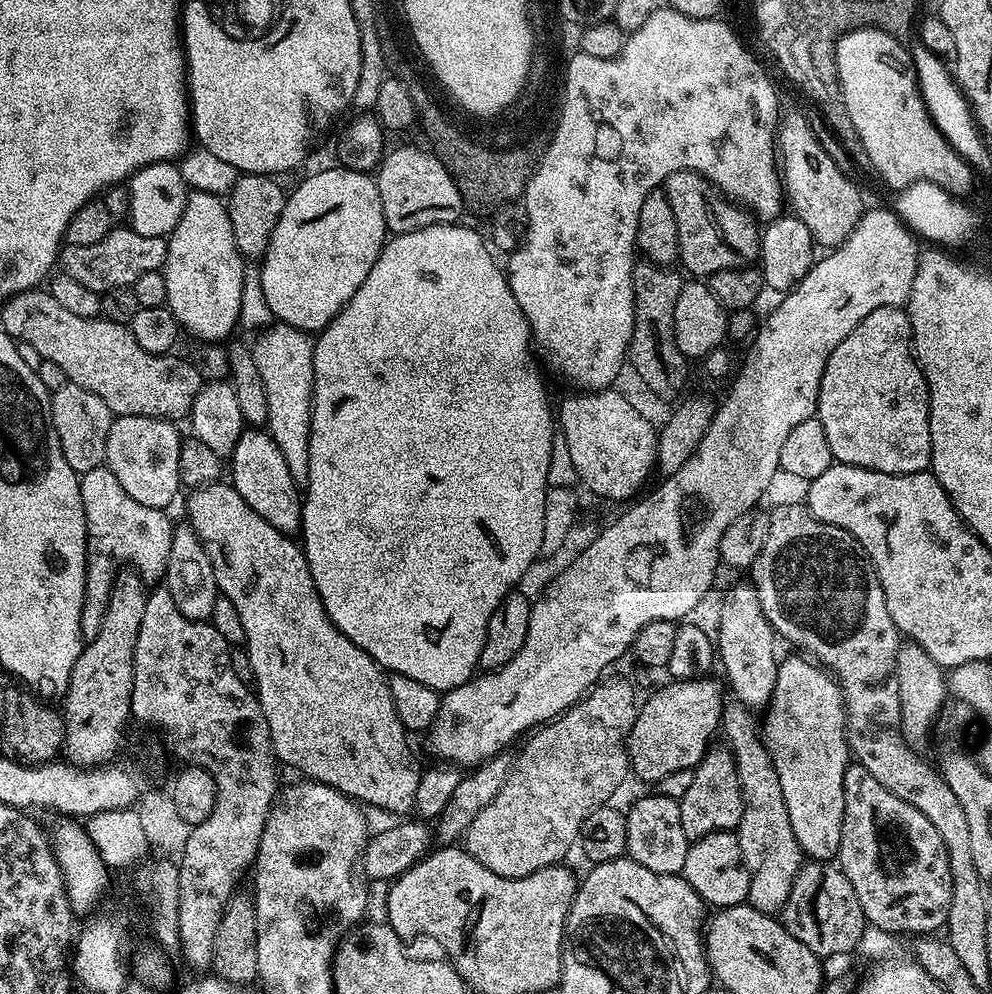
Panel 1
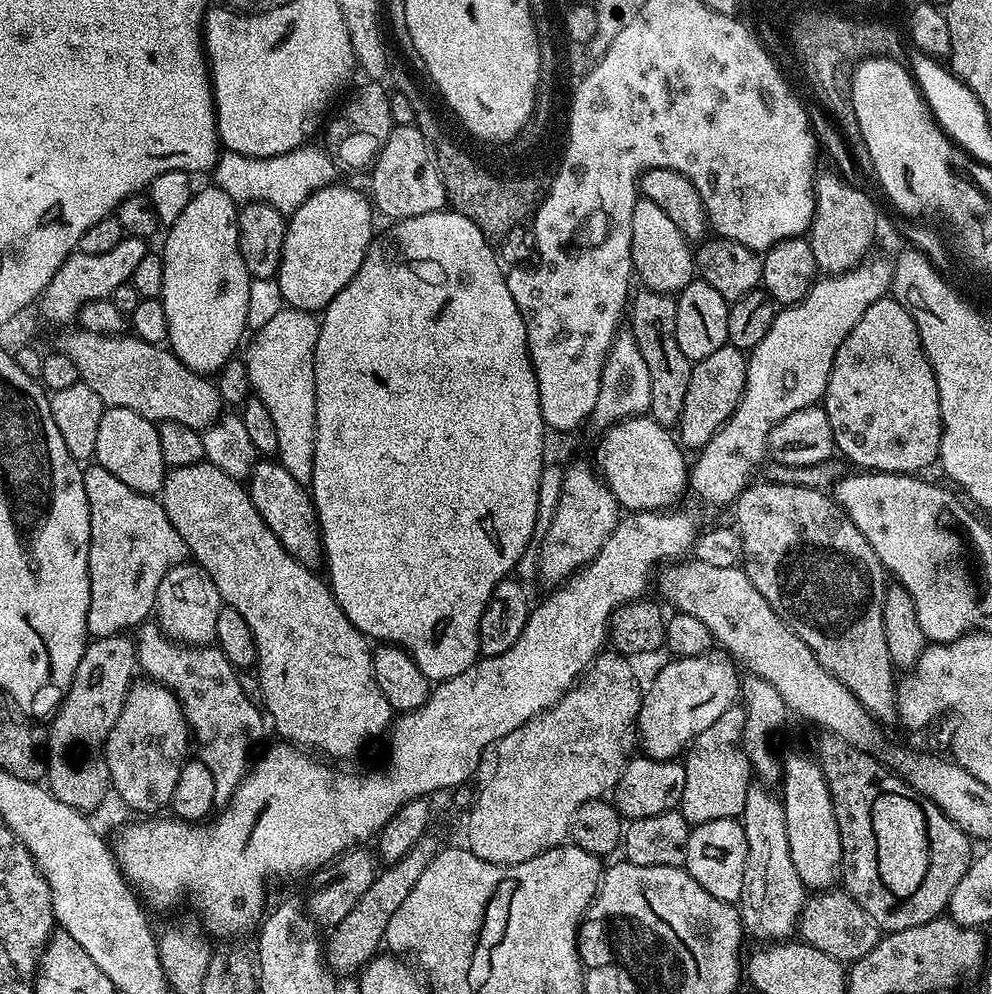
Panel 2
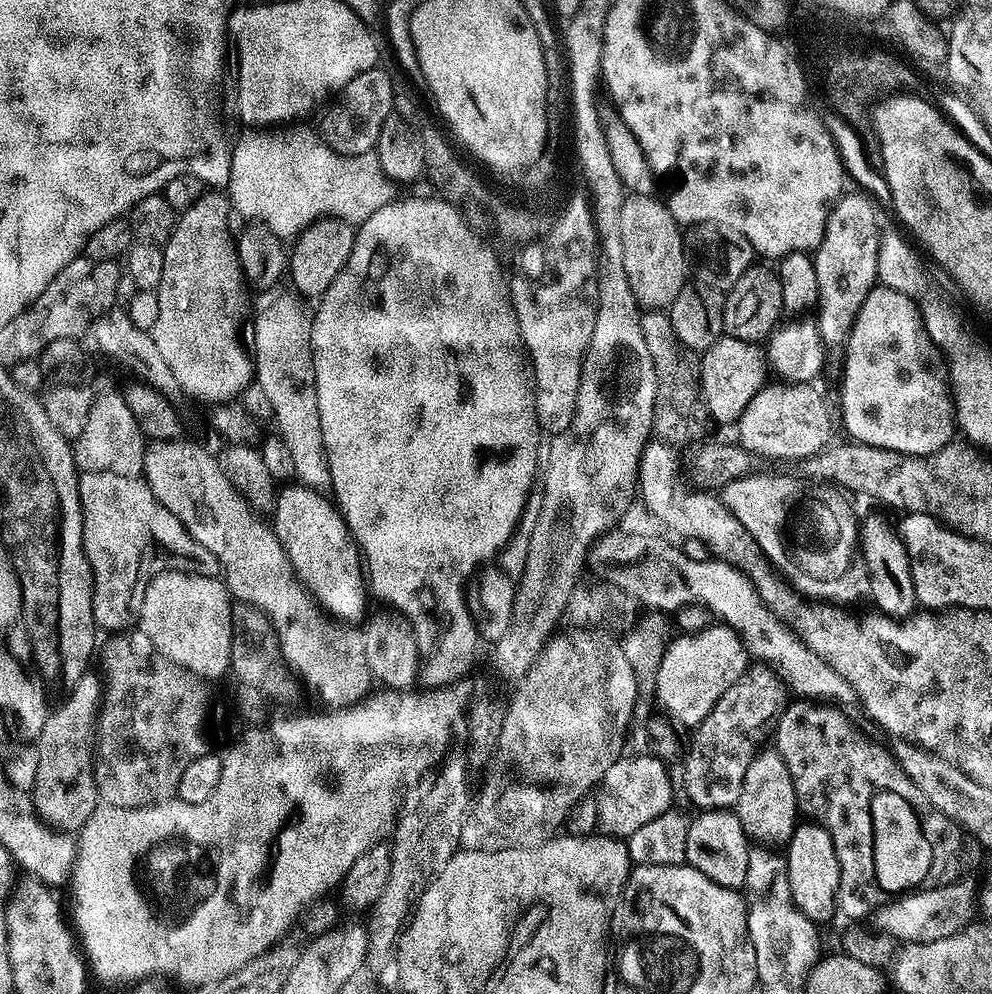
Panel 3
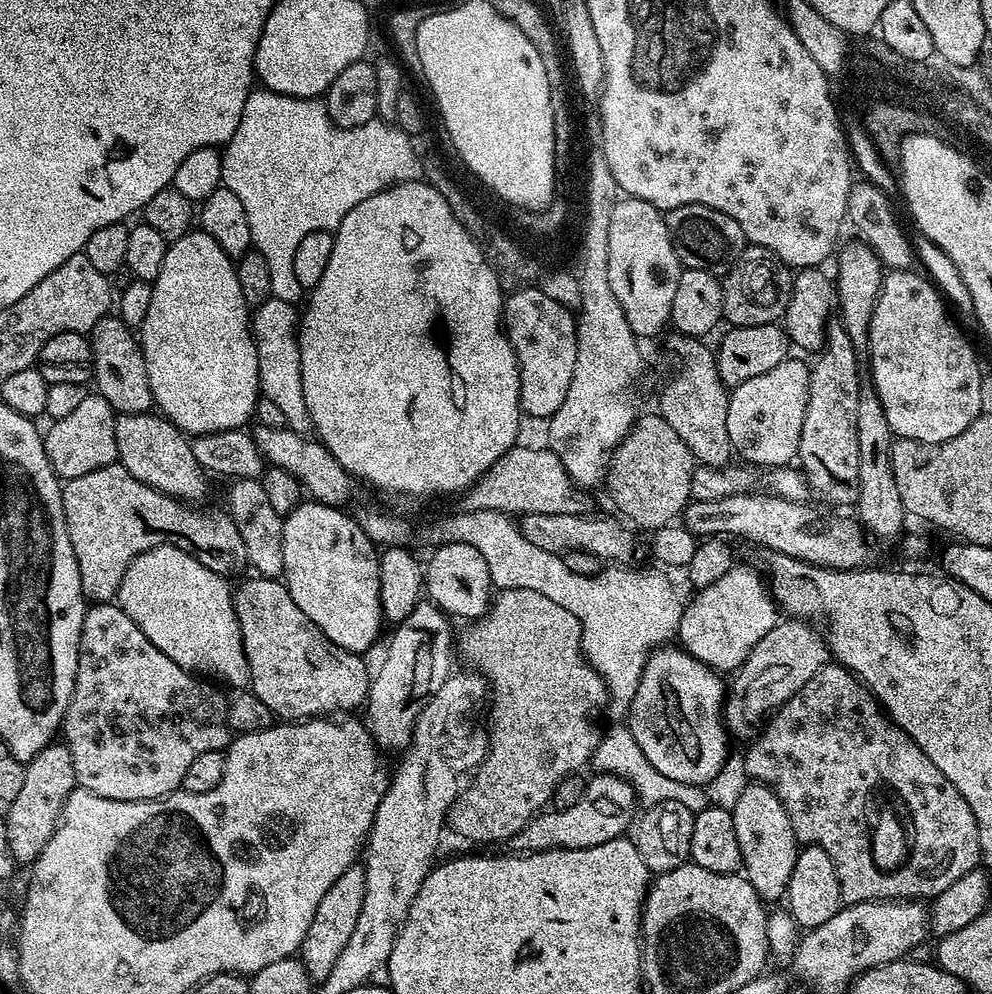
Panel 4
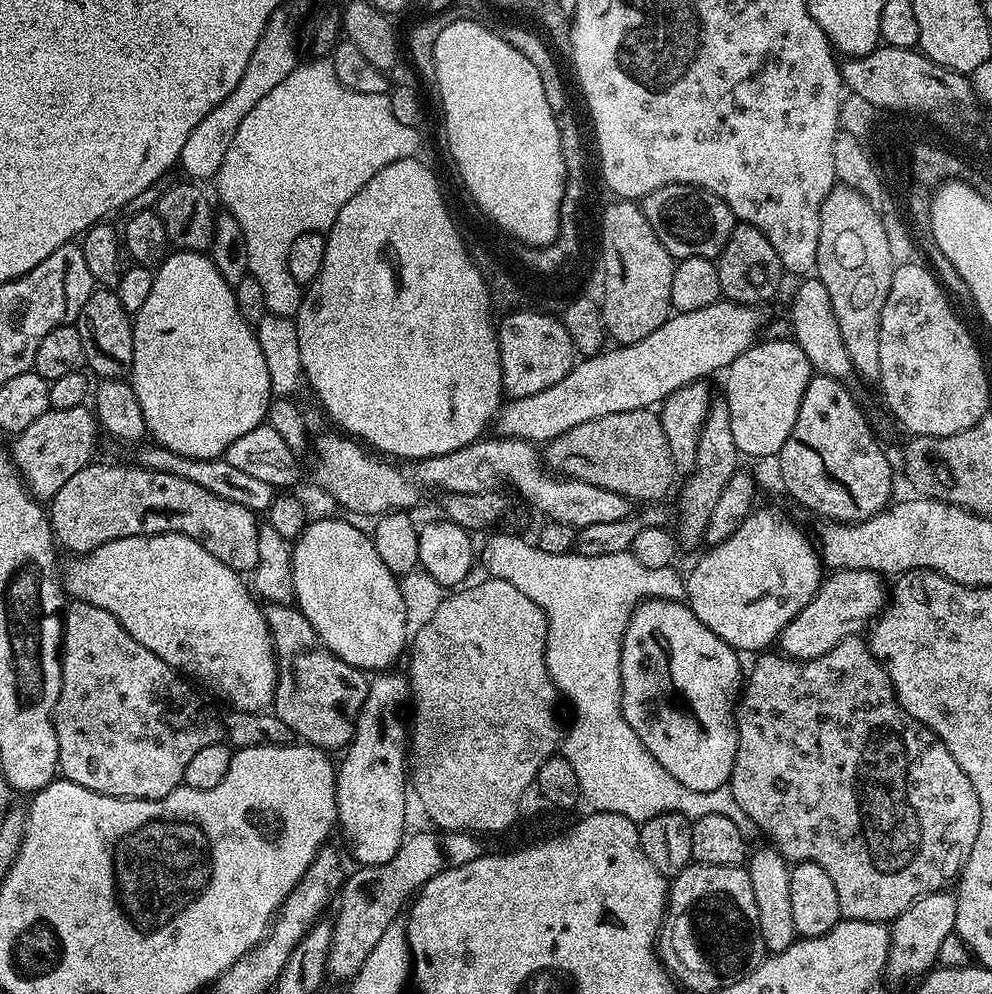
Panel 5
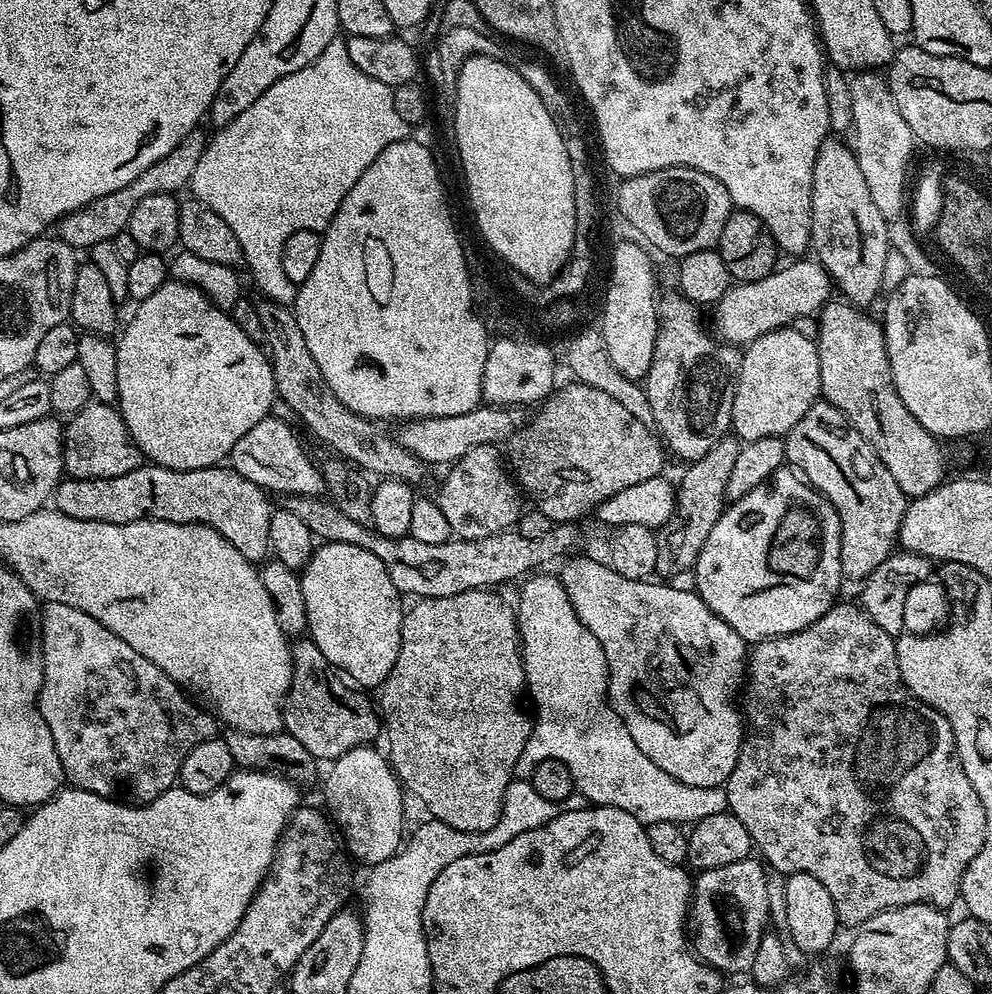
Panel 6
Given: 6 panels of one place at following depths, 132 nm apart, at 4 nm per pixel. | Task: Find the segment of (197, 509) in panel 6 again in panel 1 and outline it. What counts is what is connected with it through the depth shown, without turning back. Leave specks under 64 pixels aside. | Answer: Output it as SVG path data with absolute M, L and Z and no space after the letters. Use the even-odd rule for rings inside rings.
M106 466L95 468L80 476L80 493L88 531L88 565L86 566L86 586L84 587L84 605L80 625L85 641L89 641L98 638L98 630L102 626L102 618L106 614L108 599L112 597L112 585L121 569L131 566L145 581L160 582L165 579L172 545L174 520L167 516L169 513L165 509L142 506L142 502L134 502L134 498L130 498L130 494L126 494L126 490L122 490L118 478L114 478L114 474Z

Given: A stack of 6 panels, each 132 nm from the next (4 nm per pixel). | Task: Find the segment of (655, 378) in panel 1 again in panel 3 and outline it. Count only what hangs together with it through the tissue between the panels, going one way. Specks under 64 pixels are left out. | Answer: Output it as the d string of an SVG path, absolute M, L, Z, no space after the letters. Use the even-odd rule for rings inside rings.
M645 311L641 318L641 326L646 349L653 359L657 379L652 426L655 439L669 446L695 445L707 437L704 435L708 432L710 417L708 408L704 405L704 398L700 395L700 370L694 359L694 353L674 334L672 319L667 311Z

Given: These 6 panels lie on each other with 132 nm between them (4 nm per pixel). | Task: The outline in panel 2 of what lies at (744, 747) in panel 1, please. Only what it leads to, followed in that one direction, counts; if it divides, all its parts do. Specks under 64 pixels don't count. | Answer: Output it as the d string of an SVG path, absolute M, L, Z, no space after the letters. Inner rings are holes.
M764 786L749 787L746 794L746 806L742 823L746 834L746 866L742 878L742 894L738 901L740 919L749 933L761 936L764 942L784 942L788 936L797 931L800 911L804 908L806 889L802 878L798 878L798 870L794 870L794 858L790 858L790 838L786 836L786 814L779 795Z

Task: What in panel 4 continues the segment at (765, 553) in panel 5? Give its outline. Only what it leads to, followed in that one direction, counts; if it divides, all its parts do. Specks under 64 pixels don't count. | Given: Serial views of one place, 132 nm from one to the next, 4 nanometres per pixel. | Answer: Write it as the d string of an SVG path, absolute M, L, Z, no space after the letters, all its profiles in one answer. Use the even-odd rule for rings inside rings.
M733 566L729 572L722 574L722 578L718 578L718 582L699 589L695 595L692 601L684 604L684 613L680 619L678 633L679 647L717 674L735 673L744 665L744 660L750 654L750 650L754 650L754 646L758 646L758 642L766 638L766 634L770 634L772 627L777 624L778 605L776 601L772 599L761 575L759 578L752 569L740 568L740 566Z

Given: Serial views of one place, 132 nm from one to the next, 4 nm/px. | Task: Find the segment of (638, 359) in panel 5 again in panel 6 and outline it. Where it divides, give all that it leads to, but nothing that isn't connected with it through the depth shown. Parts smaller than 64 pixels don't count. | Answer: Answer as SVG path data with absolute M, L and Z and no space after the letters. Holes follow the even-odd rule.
M796 258L783 268L777 267L766 278L749 284L740 282L729 288L726 295L714 305L716 328L719 339L737 346L747 346L762 334L775 328L789 327L803 316L816 316L820 309L833 299L834 281L822 267L819 259ZM481 406L470 410L466 414L457 416L426 416L413 418L399 425L398 439L410 454L424 461L425 465L444 464L451 466L463 458L468 450L483 444L499 445L523 429L526 424L525 409L517 406L514 408L494 408Z

